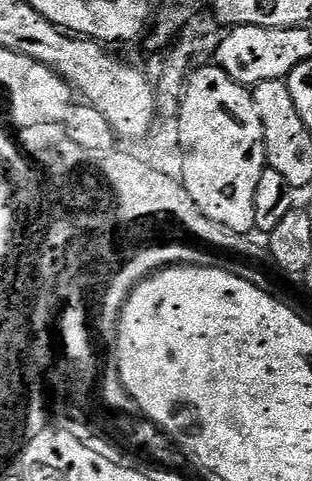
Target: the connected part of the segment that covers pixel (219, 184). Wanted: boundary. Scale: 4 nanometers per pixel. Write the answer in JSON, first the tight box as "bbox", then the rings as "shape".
{"bbox":[178,65,266,233],"shape":[[[209,65],[199,67],[188,79],[188,84],[180,106],[180,171],[178,178],[185,196],[192,198],[192,207],[202,209],[210,221],[234,229],[234,233],[252,233],[256,231],[254,221],[254,193],[258,189],[258,177],[262,177],[266,160],[264,158],[264,134],[262,121],[258,118],[258,109],[254,109],[254,97],[243,83],[234,81],[230,73],[221,67]]]}

